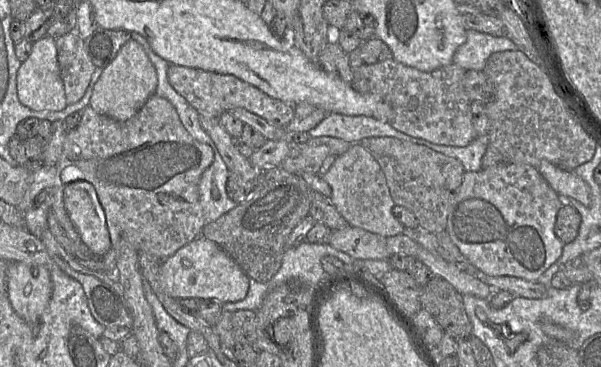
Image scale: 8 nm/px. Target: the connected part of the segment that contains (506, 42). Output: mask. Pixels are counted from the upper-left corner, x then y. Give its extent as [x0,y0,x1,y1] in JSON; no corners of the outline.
[452,29,518,71]

